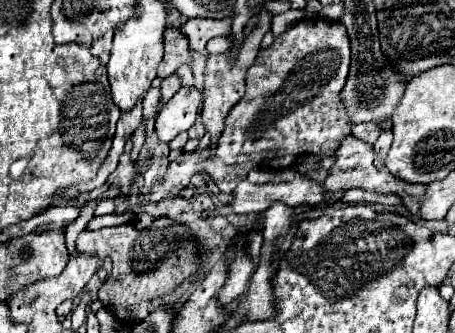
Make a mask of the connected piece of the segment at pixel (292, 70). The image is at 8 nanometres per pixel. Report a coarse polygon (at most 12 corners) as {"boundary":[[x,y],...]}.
{"boundary":[[293,24],[259,50],[209,148],[181,154],[145,202],[199,164],[221,192],[255,166],[331,156],[351,134],[339,100],[345,26]]}

